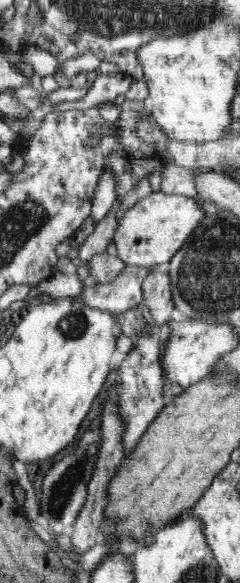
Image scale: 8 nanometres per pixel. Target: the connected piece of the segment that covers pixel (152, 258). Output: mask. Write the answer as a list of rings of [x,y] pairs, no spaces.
[[[152,192],[128,208],[118,220],[113,239],[118,256],[126,264],[139,267],[167,263],[182,248],[184,241],[189,239],[205,214],[193,197]]]

